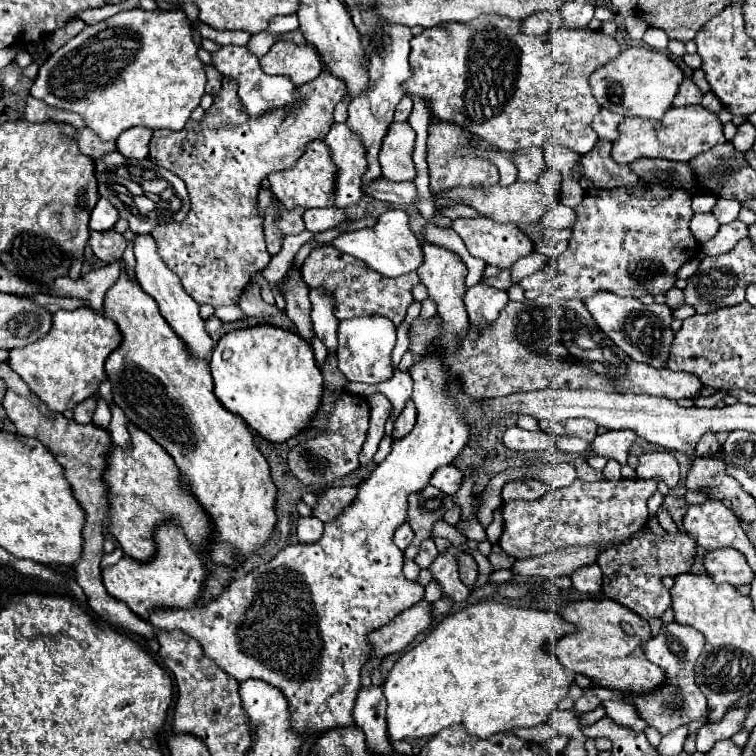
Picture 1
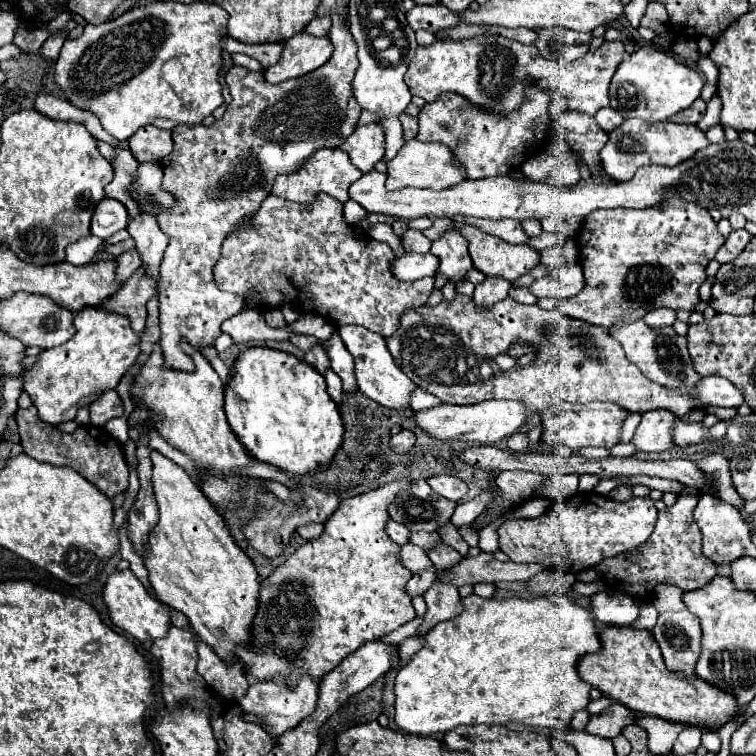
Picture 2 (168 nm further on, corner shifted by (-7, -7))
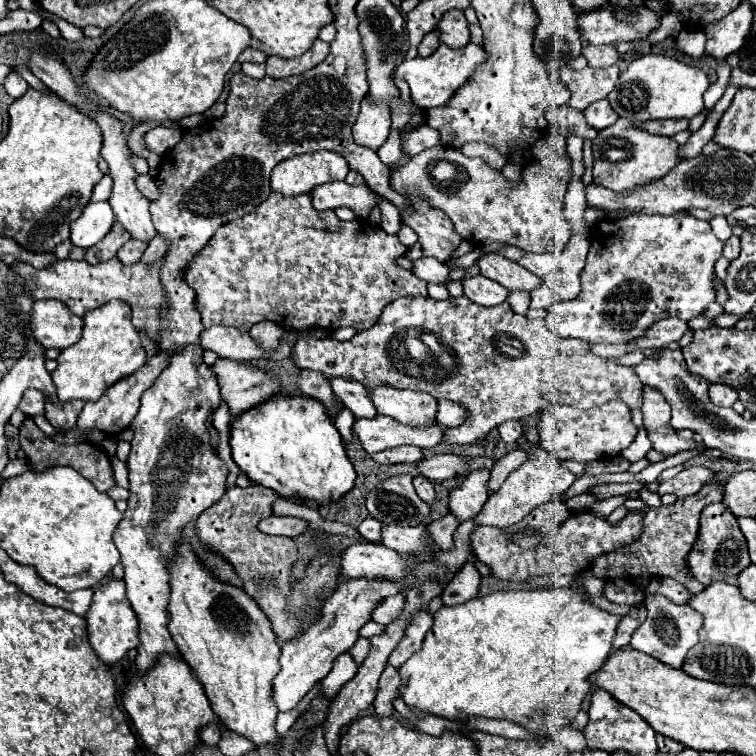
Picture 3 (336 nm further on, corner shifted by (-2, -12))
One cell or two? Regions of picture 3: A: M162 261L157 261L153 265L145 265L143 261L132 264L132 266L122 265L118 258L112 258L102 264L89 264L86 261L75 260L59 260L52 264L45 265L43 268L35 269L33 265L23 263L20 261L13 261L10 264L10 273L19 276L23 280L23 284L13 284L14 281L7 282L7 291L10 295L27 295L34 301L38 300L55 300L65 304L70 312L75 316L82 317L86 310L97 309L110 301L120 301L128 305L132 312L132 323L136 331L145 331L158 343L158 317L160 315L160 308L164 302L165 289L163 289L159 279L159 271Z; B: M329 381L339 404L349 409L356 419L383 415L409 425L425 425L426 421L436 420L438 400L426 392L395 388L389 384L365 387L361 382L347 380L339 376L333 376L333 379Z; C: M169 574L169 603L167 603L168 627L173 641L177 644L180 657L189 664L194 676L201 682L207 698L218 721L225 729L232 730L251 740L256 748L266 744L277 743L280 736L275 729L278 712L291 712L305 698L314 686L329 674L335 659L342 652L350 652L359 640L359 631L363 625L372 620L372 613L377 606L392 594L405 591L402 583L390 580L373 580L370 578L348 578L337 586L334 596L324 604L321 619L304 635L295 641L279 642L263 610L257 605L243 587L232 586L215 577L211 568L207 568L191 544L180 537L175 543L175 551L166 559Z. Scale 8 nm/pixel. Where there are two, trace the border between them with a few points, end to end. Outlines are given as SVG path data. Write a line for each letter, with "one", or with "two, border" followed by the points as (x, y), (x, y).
A: one
B: two, border (366, 387), (365, 394), (373, 404), (377, 414)
C: two, border (281, 642), (278, 660), (279, 668), (272, 678), (271, 691), (269, 693), (278, 711)

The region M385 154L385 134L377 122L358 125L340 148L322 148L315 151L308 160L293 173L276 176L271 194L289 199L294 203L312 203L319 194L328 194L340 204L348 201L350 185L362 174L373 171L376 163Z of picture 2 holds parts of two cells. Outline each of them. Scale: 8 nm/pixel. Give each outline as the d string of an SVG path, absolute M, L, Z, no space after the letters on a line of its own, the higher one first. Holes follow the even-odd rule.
M377 122L358 125L340 148L363 174L373 171L385 154L385 134Z
M322 148L315 151L308 160L293 173L276 176L271 194L289 199L294 203L312 203L319 194L328 194L340 204L348 201L350 185L362 177L362 171L354 166L346 151L339 148Z

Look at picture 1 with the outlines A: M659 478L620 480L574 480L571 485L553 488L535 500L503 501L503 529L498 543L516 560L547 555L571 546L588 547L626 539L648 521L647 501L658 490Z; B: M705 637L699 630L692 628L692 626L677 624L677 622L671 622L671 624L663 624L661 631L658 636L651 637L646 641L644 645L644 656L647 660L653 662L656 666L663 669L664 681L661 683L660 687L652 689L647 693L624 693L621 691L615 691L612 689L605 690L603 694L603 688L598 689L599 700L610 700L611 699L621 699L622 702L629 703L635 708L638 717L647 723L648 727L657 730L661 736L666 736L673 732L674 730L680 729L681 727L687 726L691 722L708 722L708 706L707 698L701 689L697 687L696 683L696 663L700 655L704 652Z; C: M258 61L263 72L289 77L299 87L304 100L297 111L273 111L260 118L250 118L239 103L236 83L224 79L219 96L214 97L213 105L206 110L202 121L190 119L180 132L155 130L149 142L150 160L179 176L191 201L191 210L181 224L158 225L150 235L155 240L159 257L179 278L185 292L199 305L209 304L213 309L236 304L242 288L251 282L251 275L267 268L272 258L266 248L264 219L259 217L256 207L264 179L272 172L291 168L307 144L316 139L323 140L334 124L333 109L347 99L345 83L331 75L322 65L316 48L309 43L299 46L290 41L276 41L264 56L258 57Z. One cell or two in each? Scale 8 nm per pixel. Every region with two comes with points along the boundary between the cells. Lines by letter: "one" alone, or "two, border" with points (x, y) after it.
A: one
B: one
C: two, border (323, 66), (313, 79), (298, 86)

